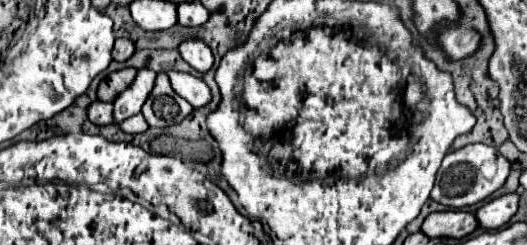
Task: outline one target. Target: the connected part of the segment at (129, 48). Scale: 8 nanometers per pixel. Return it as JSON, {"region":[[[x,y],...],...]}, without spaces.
{"region":[[[118,38],[118,40],[114,42],[114,48],[112,48],[112,58],[122,62],[122,60],[128,60],[132,52],[134,52],[132,40],[128,40],[128,38]]]}

